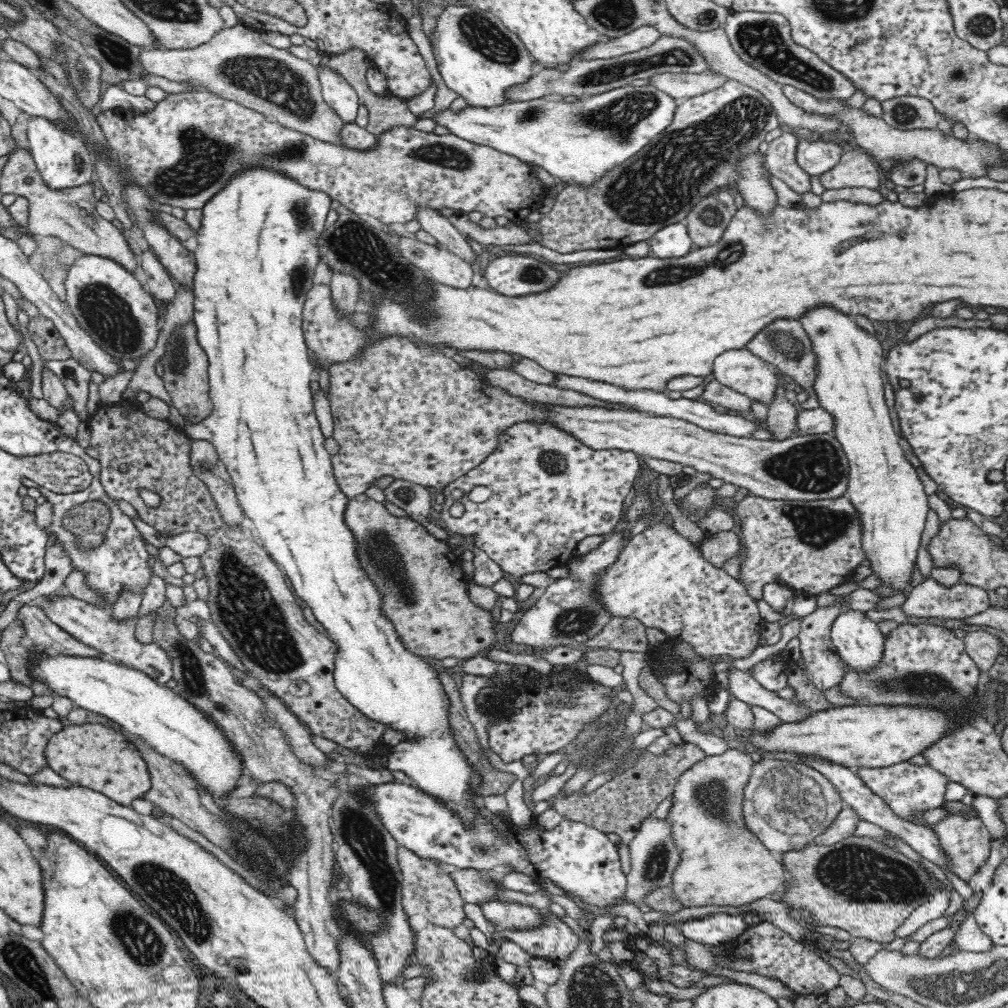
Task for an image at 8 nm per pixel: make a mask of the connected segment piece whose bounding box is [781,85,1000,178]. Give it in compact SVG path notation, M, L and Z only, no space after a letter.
M781 85L783 93L790 99L792 104L807 110L808 112L819 112L820 114L835 114L842 123L848 124L848 128L854 132L857 144L863 150L879 162L881 168L888 170L890 160L910 160L917 158L926 164L934 164L939 170L945 172L949 168L958 168L962 172L968 172L974 178L980 178L986 174L986 164L1000 164L1000 151L994 147L994 143L984 143L978 138L971 137L972 143L960 141L956 137L944 137L937 128L934 130L898 130L892 128L884 119L866 115L862 109L850 109L844 105L844 101L820 101L814 96L790 85Z

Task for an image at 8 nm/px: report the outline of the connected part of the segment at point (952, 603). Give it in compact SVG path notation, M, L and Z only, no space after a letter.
M929 577L919 585L912 588L908 599L901 606L906 617L916 618L968 618L974 614L980 614L989 607L988 591L962 582L951 587L944 587L936 580Z

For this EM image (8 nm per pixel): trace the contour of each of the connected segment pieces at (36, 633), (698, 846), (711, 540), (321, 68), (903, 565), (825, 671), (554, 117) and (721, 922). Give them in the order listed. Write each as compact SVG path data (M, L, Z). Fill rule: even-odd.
M22 606L18 611L19 619L23 622L26 629L26 636L34 644L44 647L49 652L62 654L64 656L78 656L82 658L96 657L106 661L112 661L118 665L124 665L120 660L111 658L97 648L92 648L63 628L54 624L40 606Z
M732 745L722 754L705 755L679 776L667 820L671 822L672 836L681 854L671 888L684 907L743 906L760 898L770 898L786 884L783 864L776 861L762 841L747 829L742 819L742 790L750 778L752 764L754 761L749 752Z
M732 530L708 535L701 544L701 551L705 559L714 567L723 569L724 563L730 558L739 558L740 568L747 555L745 544Z
M323 64L316 67L318 81L323 99L340 115L346 122L354 122L358 112L358 95L343 76L340 76L333 68Z
M818 306L808 310L800 324L804 329L812 355L816 359L814 364L814 384L819 407L833 417L833 432L838 443L842 445L843 452L849 461L849 482L845 496L858 511L858 519L862 526L862 550L869 562L872 574L875 574L884 588L891 592L902 592L909 584L916 570L916 555L921 545L921 537L924 532L926 514L928 514L928 494L918 479L918 474L912 464L904 458L904 452L898 445L898 438L892 420L890 410L886 406L884 398L884 386L882 385L882 364L884 350L882 344L874 334L862 329L849 314L842 314L836 308Z
M830 605L825 608L817 608L814 612L800 619L801 628L799 635L801 658L804 661L810 680L822 691L840 684L846 674L845 664L835 650L831 641L831 628L834 619L842 612L840 607Z
M654 85L622 86L614 90L584 98L542 97L536 100L506 103L490 108L466 106L460 110L450 107L434 112L430 117L436 125L447 128L450 133L464 140L495 148L527 162L538 164L553 177L572 184L594 184L604 172L622 164L636 154L656 135L672 124L678 100L668 96Z
M716 912L702 919L693 919L681 926L682 934L702 945L724 945L734 941L750 928L742 915Z

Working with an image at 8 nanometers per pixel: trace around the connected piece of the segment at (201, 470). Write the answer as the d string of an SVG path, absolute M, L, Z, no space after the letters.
M192 440L191 451L192 454L190 454L190 461L192 461L194 475L207 484L207 487L217 504L222 520L229 528L240 527L242 520L244 520L246 516L242 507L239 505L239 500L237 499L231 476L227 472L225 465L220 461L214 445L206 440Z

